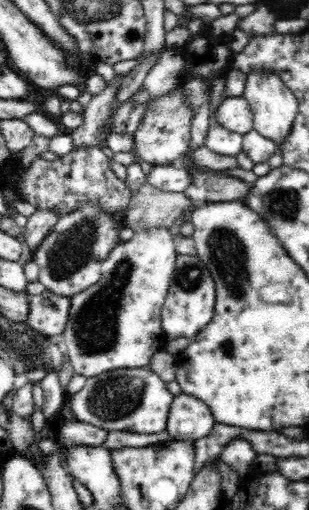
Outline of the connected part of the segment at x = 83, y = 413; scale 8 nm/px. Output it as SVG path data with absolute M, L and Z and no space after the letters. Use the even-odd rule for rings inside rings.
M150 368L112 369L89 377L85 386L66 399L72 415L81 422L88 422L104 431L120 431L138 434L157 434L166 429L173 393L168 391L165 382Z

